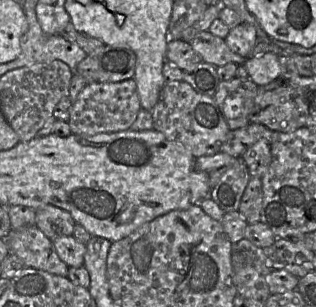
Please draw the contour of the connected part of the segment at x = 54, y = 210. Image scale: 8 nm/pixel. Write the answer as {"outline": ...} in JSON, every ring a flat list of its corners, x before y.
{"outline":[[48,204,38,208,35,215,35,225,50,239,74,233,76,221,66,210]]}

